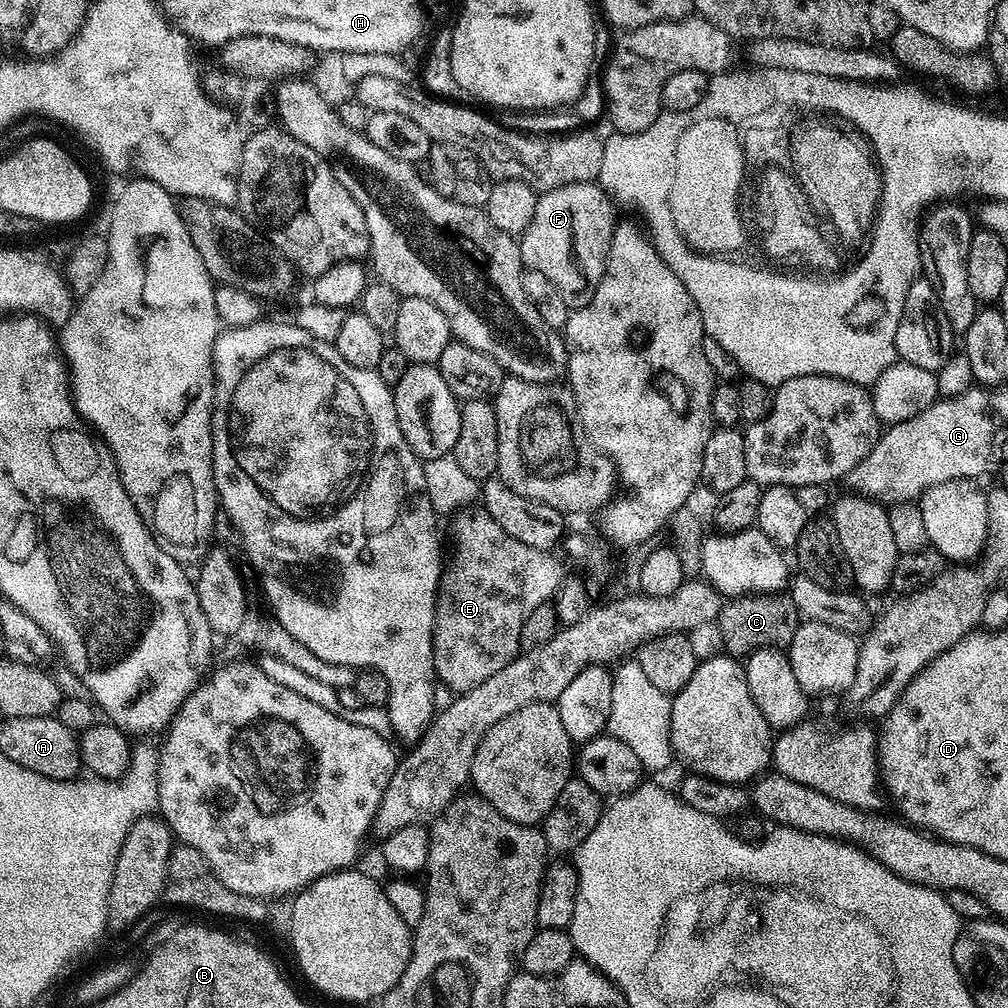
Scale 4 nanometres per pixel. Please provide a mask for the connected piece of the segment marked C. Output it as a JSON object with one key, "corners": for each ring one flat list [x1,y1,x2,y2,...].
{"corners":[[783,591,750,592,746,596,731,597,715,622,722,630,725,653,733,658,747,658,759,648,787,649,800,628,802,617,791,595]]}

